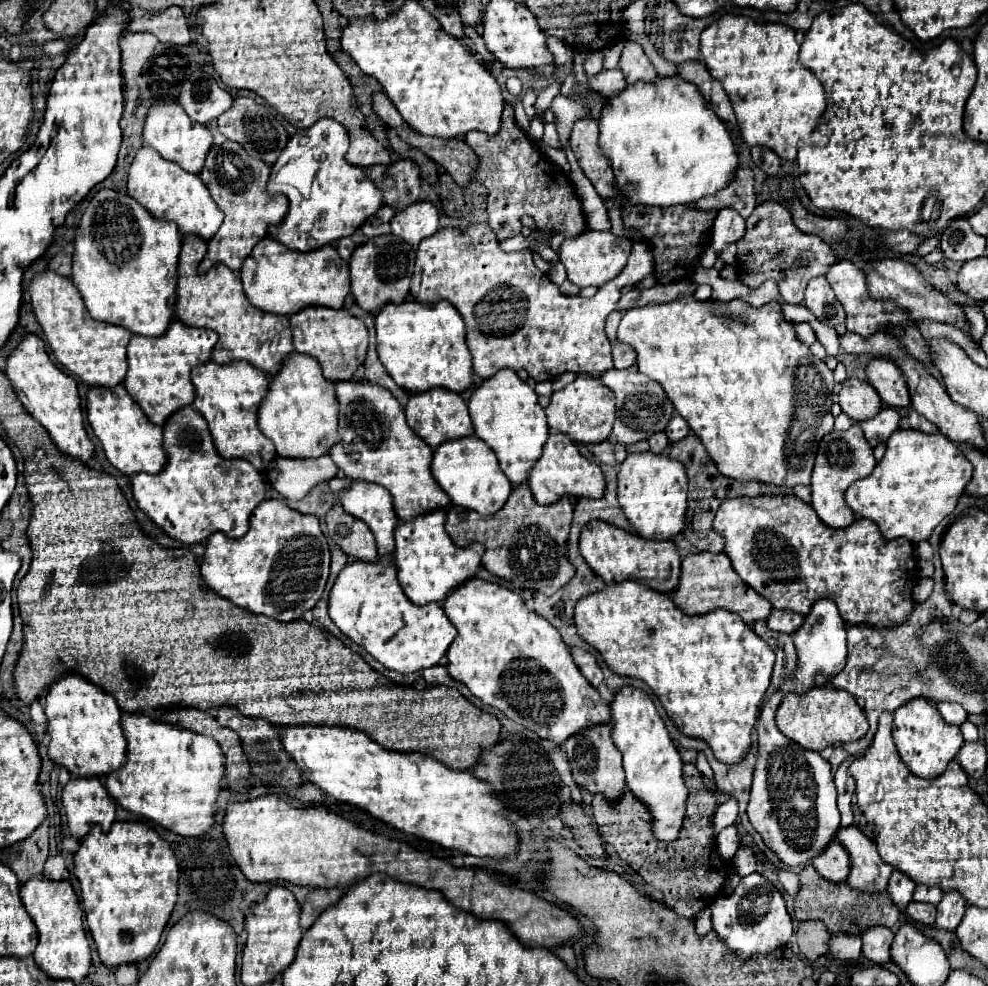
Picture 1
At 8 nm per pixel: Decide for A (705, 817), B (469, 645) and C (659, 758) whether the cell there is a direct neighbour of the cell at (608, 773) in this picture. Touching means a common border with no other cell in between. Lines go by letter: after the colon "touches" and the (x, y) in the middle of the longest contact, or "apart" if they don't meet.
A: touches (607, 798)
B: touches (584, 728)
C: touches (620, 754)

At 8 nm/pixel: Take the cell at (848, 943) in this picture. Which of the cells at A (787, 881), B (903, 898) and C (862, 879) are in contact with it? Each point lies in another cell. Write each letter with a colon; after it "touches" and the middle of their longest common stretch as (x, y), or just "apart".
A: apart
B: apart
C: apart

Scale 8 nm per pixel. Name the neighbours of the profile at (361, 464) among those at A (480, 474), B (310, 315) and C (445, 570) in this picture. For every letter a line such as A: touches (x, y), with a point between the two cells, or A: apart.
A: touches (436, 480)
B: touches (343, 380)
C: touches (421, 514)

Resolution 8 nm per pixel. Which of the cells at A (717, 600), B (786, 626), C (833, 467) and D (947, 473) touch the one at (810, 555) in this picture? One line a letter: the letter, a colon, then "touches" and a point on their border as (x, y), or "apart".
A: touches (746, 582)
B: touches (789, 610)
C: touches (827, 524)
D: touches (880, 531)

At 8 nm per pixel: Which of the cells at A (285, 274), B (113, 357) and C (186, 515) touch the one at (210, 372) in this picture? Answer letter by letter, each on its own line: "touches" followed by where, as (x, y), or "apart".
A: apart
B: apart
C: touches (216, 447)

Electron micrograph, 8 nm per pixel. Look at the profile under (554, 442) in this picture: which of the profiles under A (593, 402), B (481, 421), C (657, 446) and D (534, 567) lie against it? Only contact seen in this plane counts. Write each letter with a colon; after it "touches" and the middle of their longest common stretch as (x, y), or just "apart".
A: touches (567, 435)
B: touches (537, 458)
C: apart
D: touches (546, 504)

